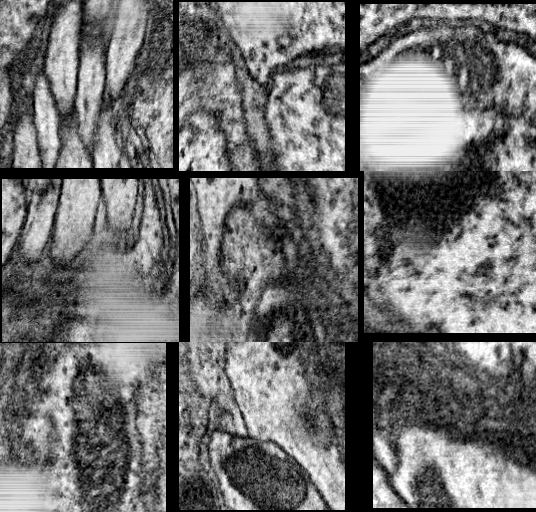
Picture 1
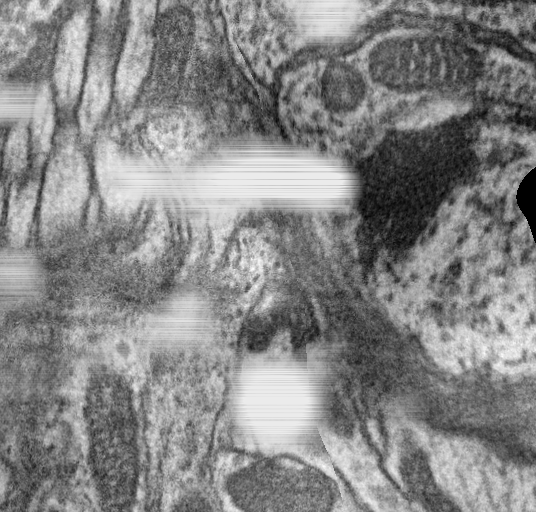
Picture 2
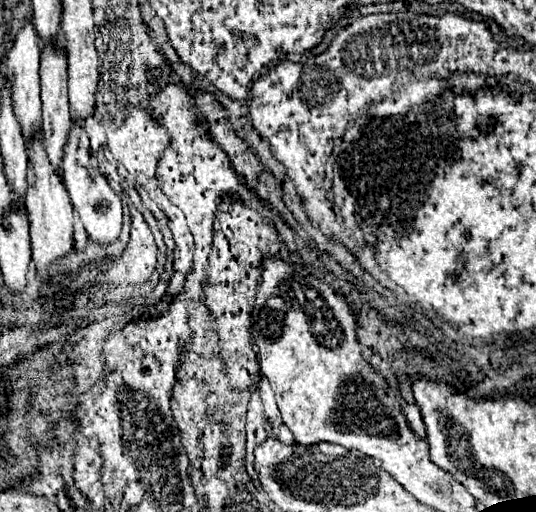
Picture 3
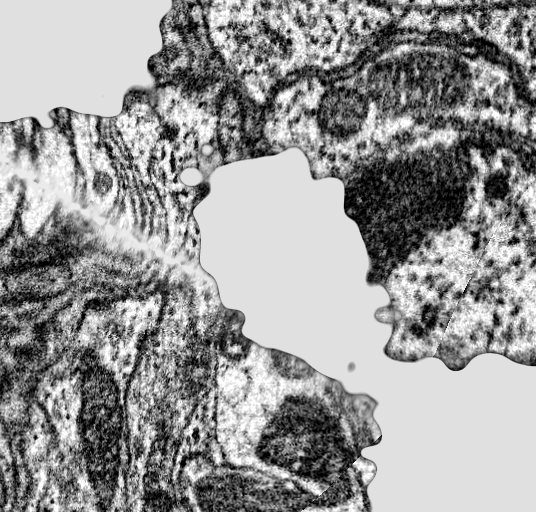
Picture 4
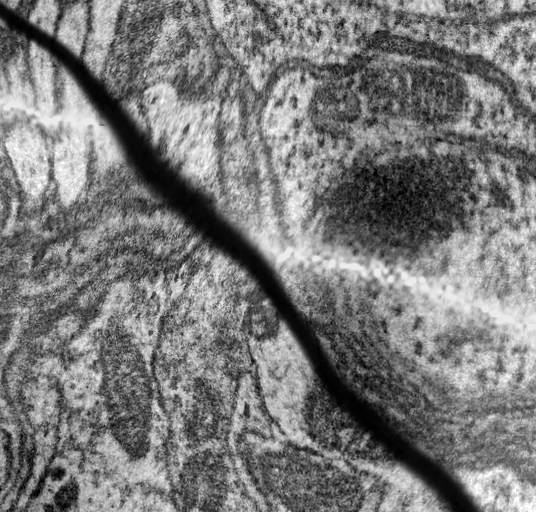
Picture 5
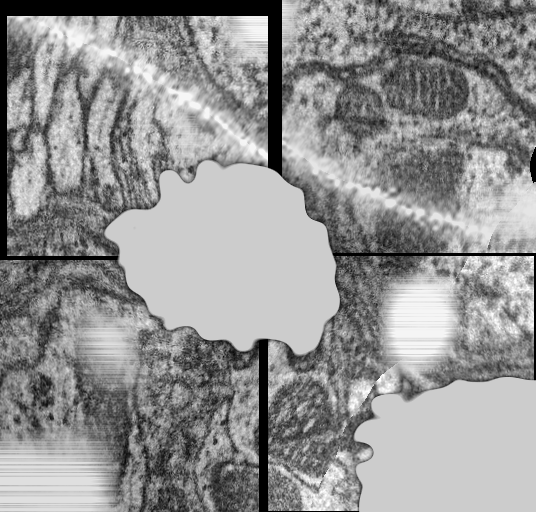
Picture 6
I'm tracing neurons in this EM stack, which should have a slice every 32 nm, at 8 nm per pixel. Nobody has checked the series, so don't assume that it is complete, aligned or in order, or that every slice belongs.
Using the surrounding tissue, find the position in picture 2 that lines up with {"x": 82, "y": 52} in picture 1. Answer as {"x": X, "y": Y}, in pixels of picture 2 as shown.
{"x": 88, "y": 67}

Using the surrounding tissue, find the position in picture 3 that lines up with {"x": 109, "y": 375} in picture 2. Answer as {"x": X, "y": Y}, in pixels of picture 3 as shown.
{"x": 136, "y": 399}

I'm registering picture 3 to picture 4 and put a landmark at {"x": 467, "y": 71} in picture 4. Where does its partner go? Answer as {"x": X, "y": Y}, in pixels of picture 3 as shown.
{"x": 439, "y": 34}

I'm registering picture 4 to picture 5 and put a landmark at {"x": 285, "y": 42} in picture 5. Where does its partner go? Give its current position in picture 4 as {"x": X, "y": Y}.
{"x": 289, "y": 54}

